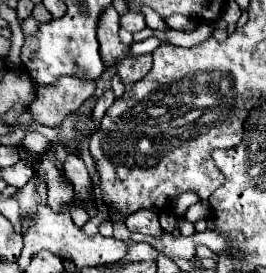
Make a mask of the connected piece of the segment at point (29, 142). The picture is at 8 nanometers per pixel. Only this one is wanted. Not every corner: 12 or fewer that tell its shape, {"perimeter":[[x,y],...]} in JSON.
{"perimeter":[[32,130],[24,138],[24,146],[42,156],[46,142],[50,142],[42,132]]}

